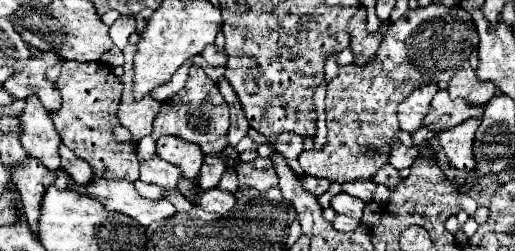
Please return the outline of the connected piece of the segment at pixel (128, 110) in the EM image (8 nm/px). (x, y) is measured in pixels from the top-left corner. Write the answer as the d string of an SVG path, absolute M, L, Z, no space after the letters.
M126 44L124 46L124 92L122 92L122 102L118 108L118 122L122 126L126 126L134 138L142 140L144 136L148 136L152 132L152 122L154 116L160 108L160 102L156 102L154 98L146 96L142 100L134 100L130 96L130 88L132 88L132 56L134 56L134 44Z

